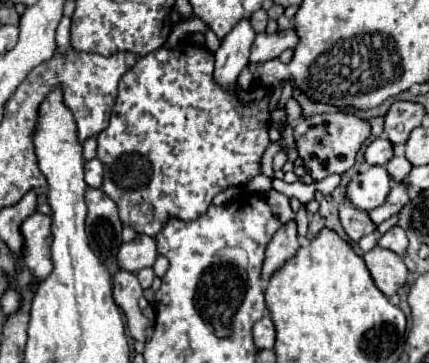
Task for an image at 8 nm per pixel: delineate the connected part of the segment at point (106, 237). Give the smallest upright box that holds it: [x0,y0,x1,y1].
[87,188,121,260]

